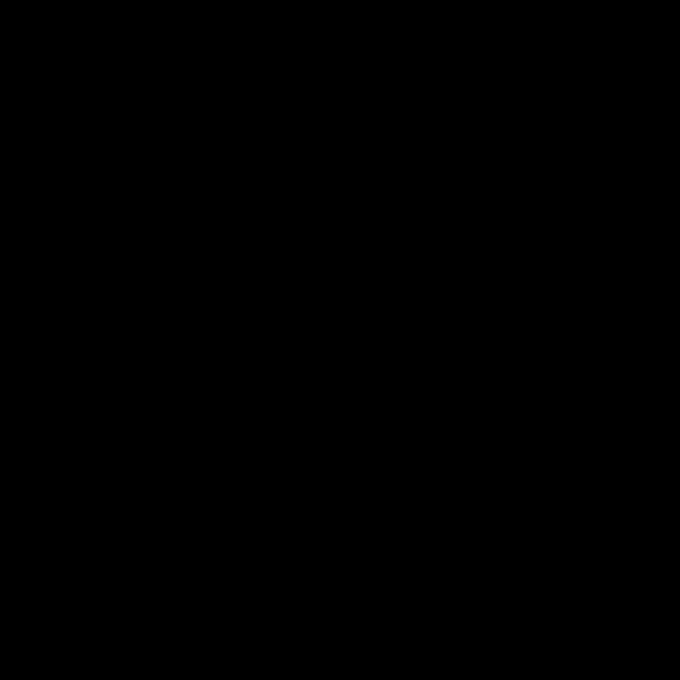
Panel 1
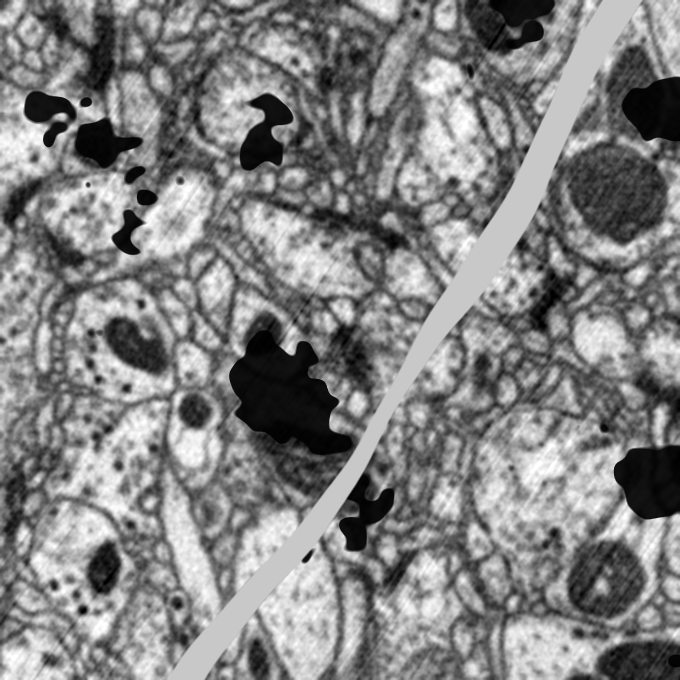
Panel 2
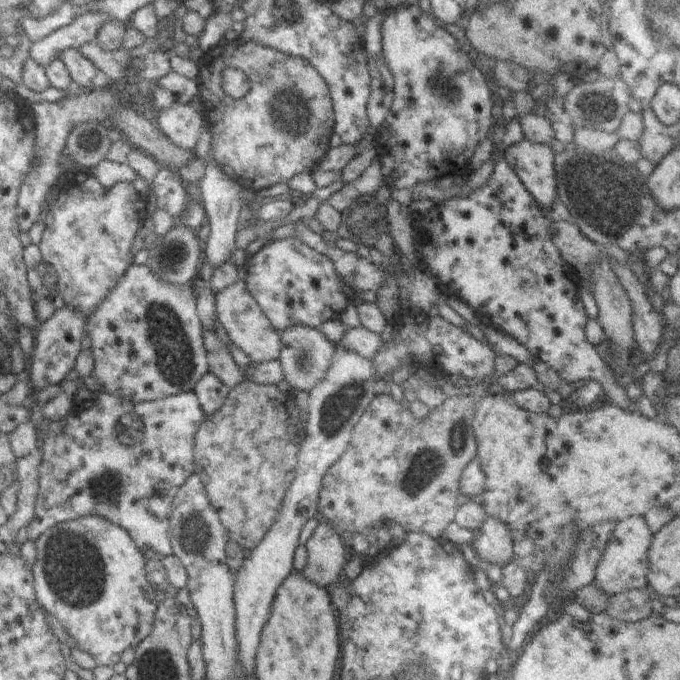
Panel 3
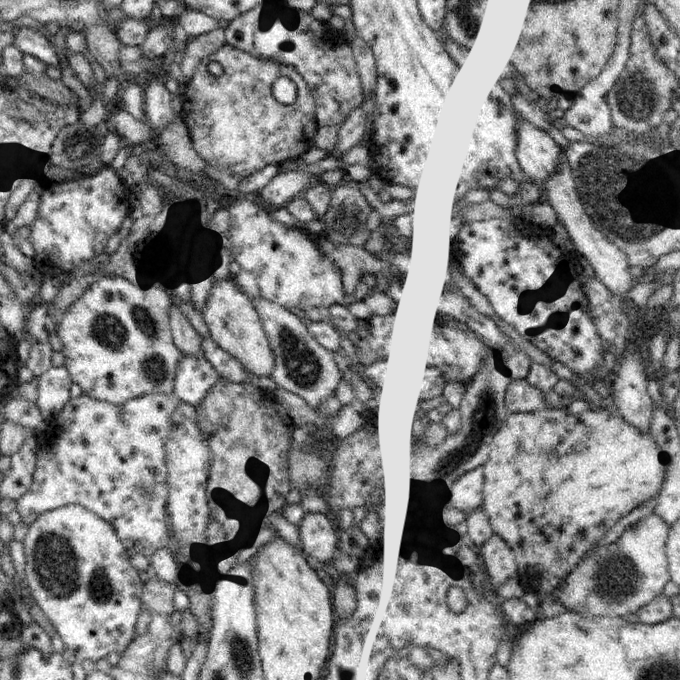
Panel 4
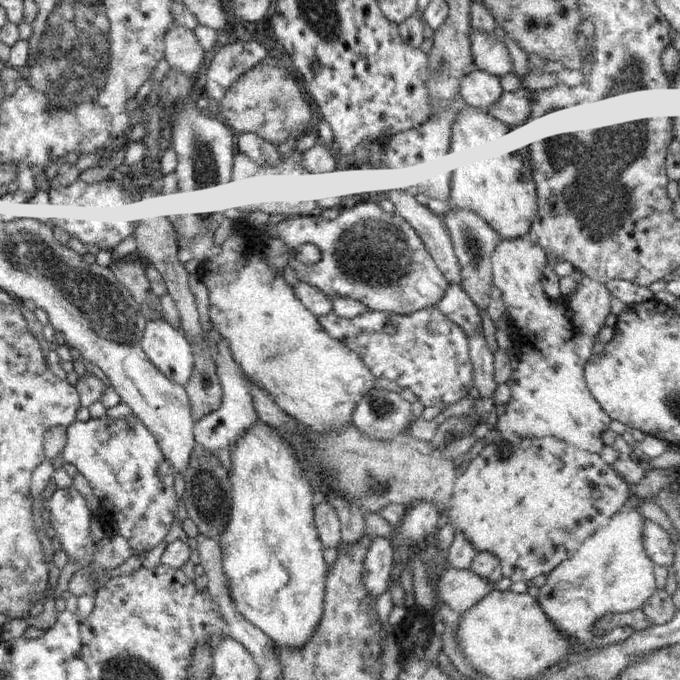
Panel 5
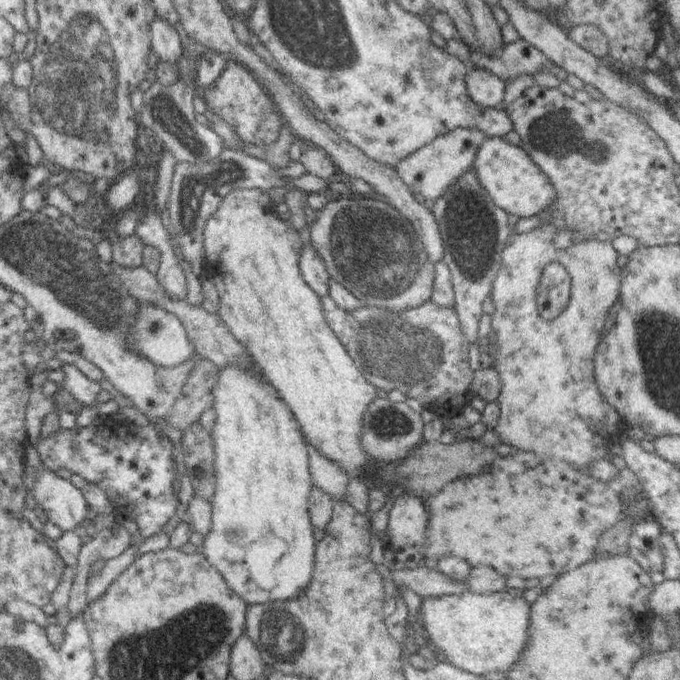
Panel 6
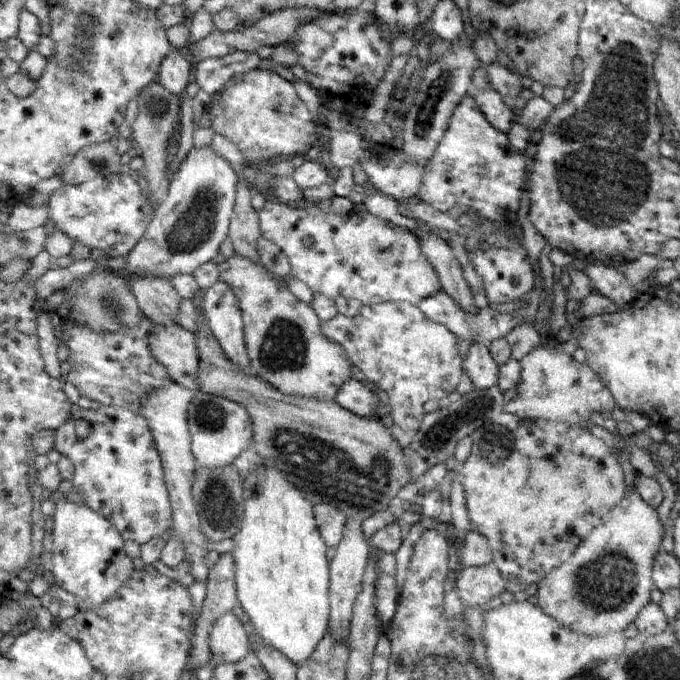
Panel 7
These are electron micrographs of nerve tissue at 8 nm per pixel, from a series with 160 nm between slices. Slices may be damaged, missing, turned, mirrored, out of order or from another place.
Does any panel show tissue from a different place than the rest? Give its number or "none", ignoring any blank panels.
none

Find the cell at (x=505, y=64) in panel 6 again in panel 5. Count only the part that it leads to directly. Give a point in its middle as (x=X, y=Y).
(x=424, y=153)

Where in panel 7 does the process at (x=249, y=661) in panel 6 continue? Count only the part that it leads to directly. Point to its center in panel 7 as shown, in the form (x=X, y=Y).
(x=229, y=642)

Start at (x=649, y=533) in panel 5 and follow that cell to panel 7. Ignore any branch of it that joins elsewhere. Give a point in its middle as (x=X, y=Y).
(x=668, y=573)

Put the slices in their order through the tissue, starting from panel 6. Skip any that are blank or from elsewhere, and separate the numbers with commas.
6, 5, 7, 2, 4, 3

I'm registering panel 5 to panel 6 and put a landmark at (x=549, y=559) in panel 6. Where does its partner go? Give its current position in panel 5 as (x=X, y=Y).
(x=550, y=551)

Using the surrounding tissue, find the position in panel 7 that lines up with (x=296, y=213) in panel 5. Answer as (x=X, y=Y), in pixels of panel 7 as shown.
(x=300, y=198)

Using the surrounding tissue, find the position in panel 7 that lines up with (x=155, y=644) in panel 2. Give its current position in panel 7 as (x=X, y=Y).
(x=169, y=653)

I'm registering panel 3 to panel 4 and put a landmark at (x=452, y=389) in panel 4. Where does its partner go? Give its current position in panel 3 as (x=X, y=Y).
(x=435, y=385)

